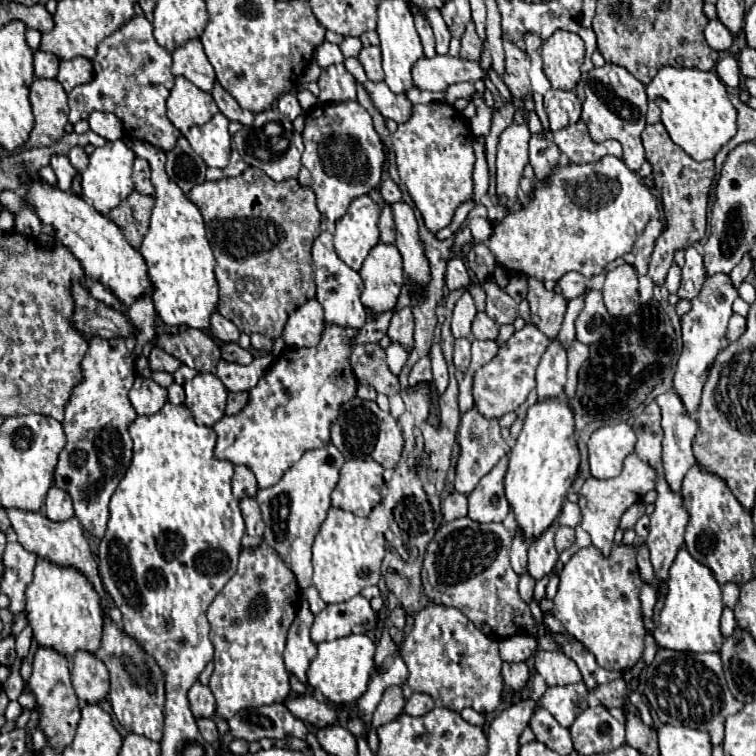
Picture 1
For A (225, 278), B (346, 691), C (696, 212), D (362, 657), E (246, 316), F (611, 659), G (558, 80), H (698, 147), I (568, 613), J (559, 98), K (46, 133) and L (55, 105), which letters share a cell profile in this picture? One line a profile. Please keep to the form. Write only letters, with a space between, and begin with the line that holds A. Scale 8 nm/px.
A E
B D
C
F I
G
H
J
K L

